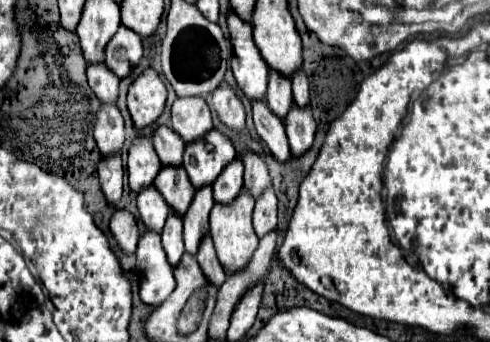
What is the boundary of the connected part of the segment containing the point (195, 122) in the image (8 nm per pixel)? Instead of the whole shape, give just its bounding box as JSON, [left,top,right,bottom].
[171,97,213,141]

